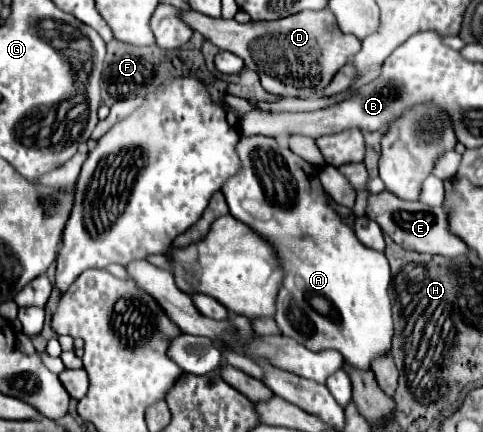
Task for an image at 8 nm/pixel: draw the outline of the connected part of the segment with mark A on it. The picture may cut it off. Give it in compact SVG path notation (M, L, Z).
M264 135L242 137L238 143L238 155L242 171L222 185L222 193L230 207L230 215L250 225L256 233L262 233L272 241L280 255L286 277L276 299L274 319L282 335L292 337L310 351L336 349L350 367L370 371L374 359L392 351L394 337L392 303L388 297L390 267L386 255L364 247L352 229L344 225L340 215L328 205L320 187L318 167L294 155L288 147L280 147L276 139Z

